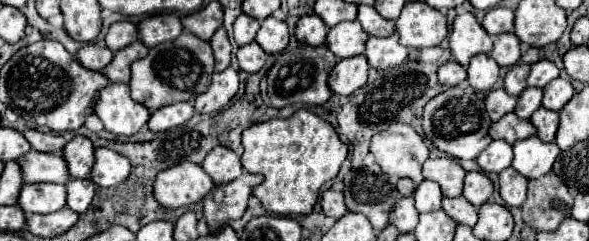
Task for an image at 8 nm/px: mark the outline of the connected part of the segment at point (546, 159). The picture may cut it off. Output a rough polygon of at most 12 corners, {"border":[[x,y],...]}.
{"border":[[530,136],[514,144],[512,168],[528,180],[552,170],[560,148]]}

